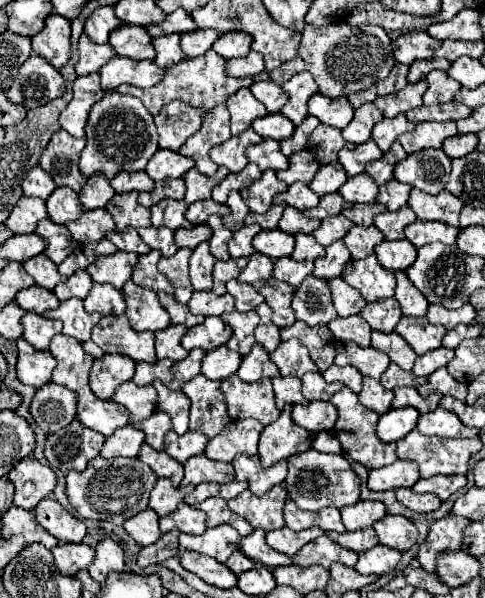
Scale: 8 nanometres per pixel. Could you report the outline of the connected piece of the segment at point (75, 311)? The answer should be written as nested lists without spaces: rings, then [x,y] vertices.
[[[68,298],[68,300],[60,302],[60,306],[56,310],[46,312],[44,316],[62,320],[62,324],[64,324],[62,334],[76,338],[78,342],[90,340],[90,332],[96,326],[96,322],[100,320],[100,314],[90,314],[84,310],[80,298]]]

